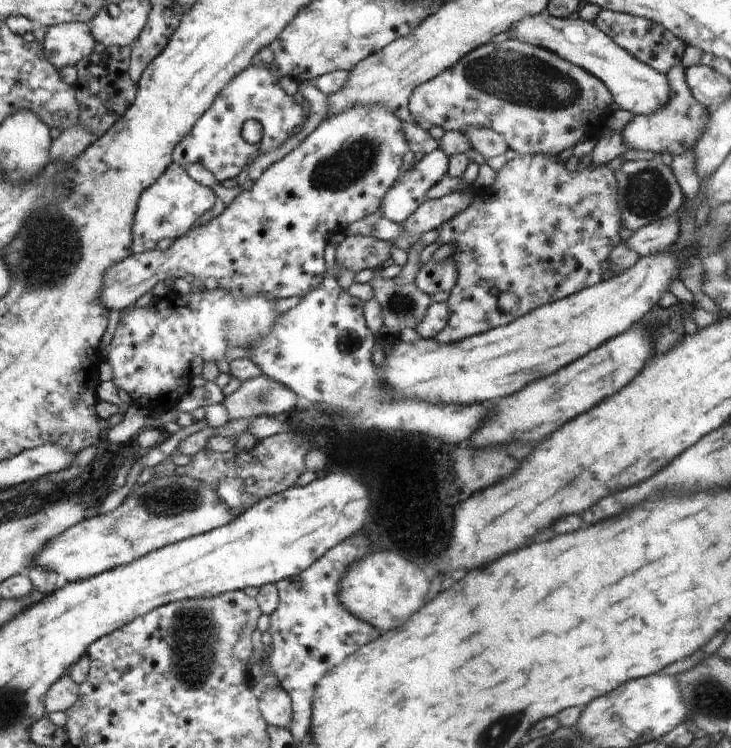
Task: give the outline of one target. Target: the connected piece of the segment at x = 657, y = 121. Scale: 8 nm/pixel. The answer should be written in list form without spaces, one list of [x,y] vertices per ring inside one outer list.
[[[682,63],[676,64],[674,68],[670,68],[668,74],[665,74],[668,84],[670,84],[670,100],[660,110],[650,112],[650,114],[634,115],[634,118],[621,130],[622,140],[624,140],[624,144],[628,148],[650,150],[657,156],[668,153],[673,158],[684,154],[684,152],[690,152],[695,148],[698,138],[706,130],[711,110],[706,108],[706,106],[702,106],[694,98],[690,87],[685,82],[684,69]]]

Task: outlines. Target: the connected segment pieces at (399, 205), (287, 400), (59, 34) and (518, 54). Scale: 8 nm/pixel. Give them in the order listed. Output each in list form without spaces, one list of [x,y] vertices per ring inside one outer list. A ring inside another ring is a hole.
[[[438,148],[425,154],[416,164],[409,165],[399,176],[398,180],[389,188],[388,192],[384,194],[380,204],[382,216],[392,222],[402,224],[427,199],[428,190],[447,175],[448,164],[449,156]]]
[[[260,374],[242,382],[240,387],[226,396],[220,404],[227,410],[229,421],[267,416],[286,422],[288,414],[298,408],[297,398],[297,394],[288,390],[282,382]]]
[[[60,23],[48,27],[45,33],[44,48],[45,54],[57,69],[64,68],[64,66],[75,66],[75,64],[86,58],[94,49],[96,40],[94,36],[89,33],[87,23]]]
[[[514,38],[478,45],[453,67],[415,88],[409,100],[410,114],[420,128],[428,131],[440,126],[445,131],[462,133],[468,128],[488,128],[500,134],[508,148],[519,156],[558,156],[561,151],[573,148],[584,139],[597,138],[599,129],[617,108],[612,94],[599,78],[546,48],[524,44]]]

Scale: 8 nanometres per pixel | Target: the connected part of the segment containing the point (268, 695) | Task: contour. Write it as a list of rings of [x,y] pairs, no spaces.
[[[280,686],[270,688],[258,699],[259,709],[267,722],[267,726],[286,728],[292,722],[292,705],[290,696]]]

